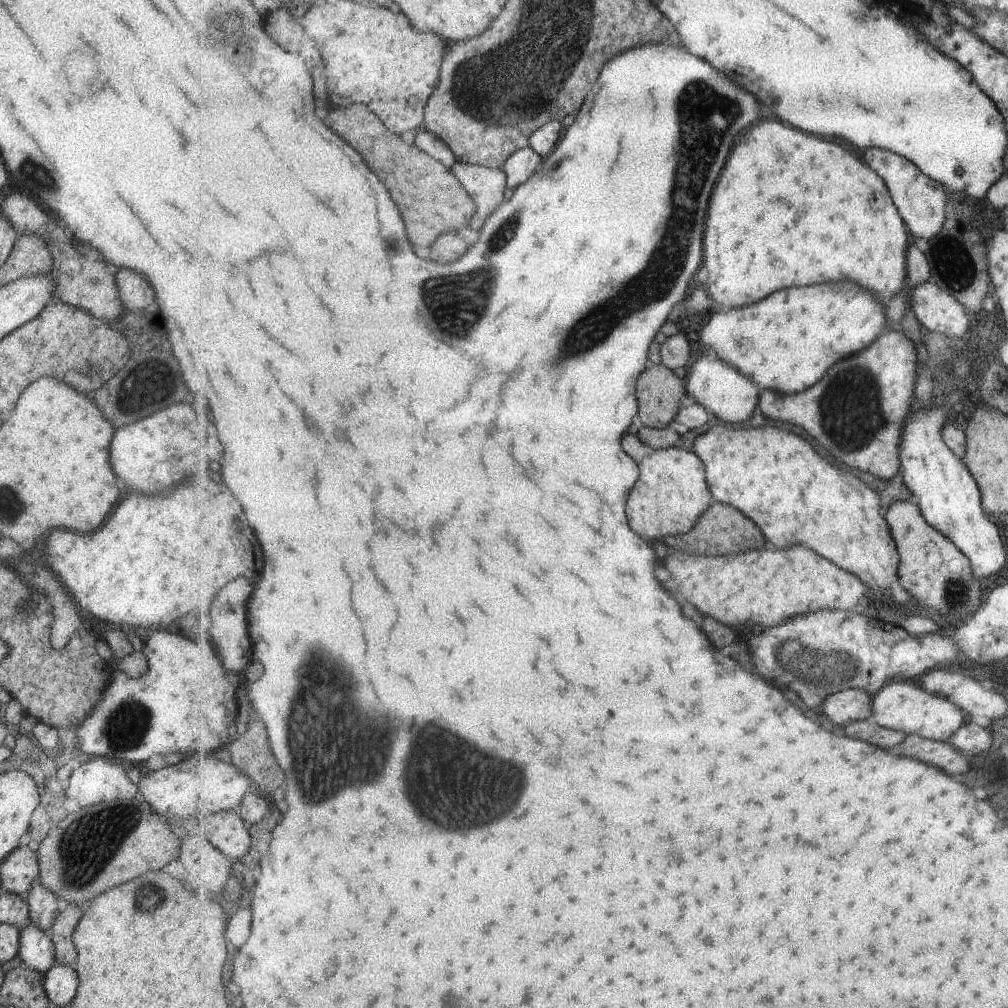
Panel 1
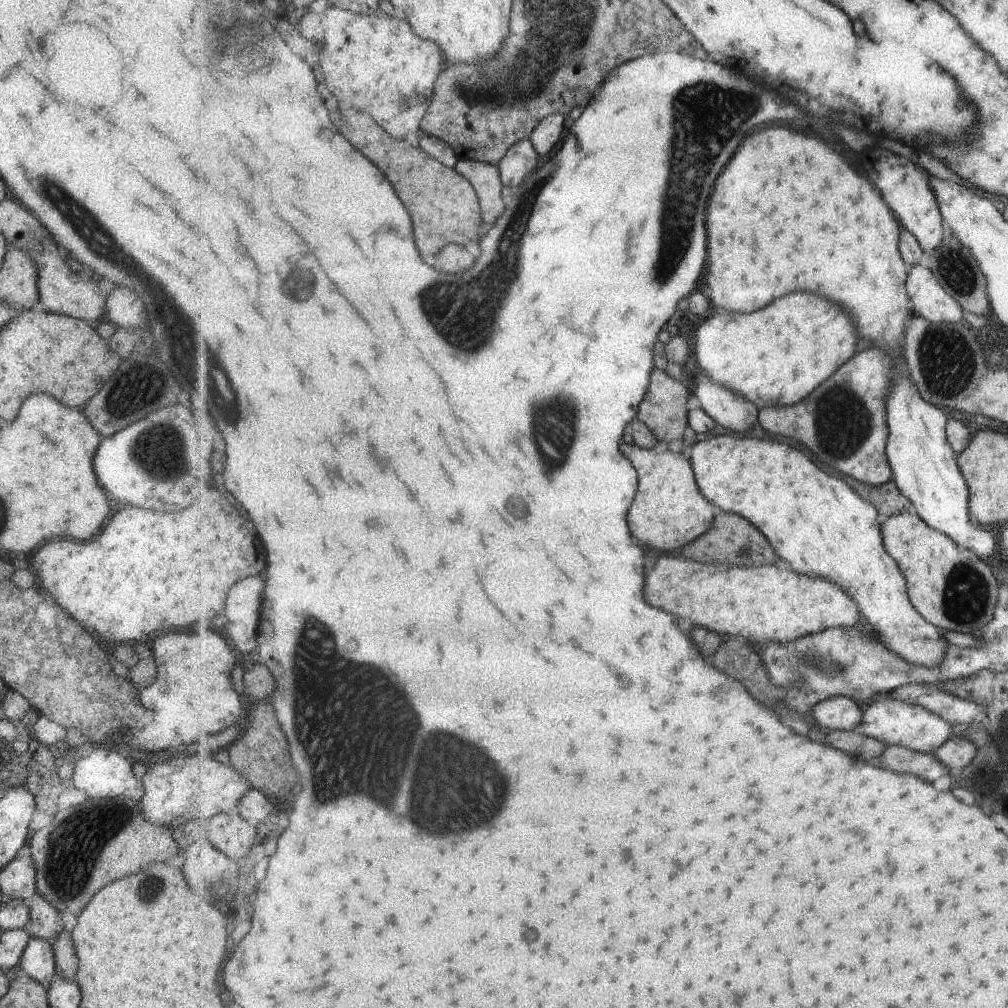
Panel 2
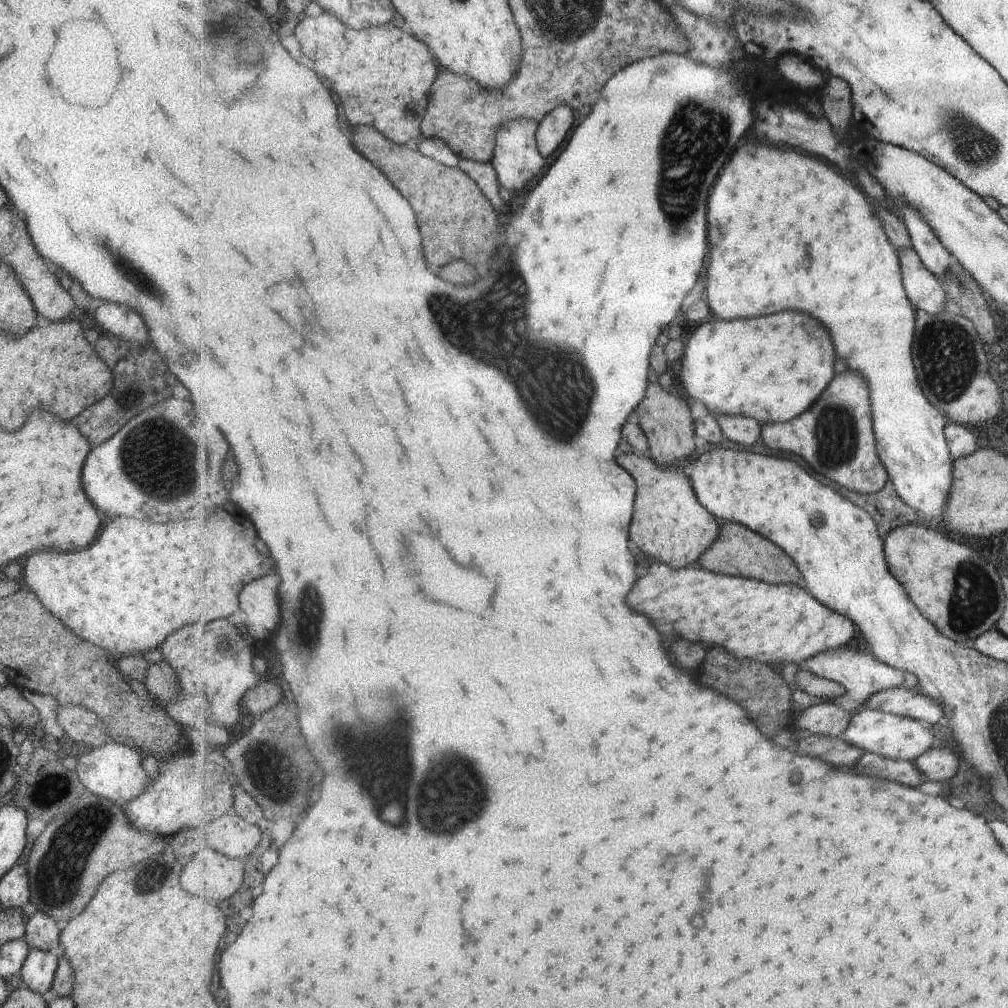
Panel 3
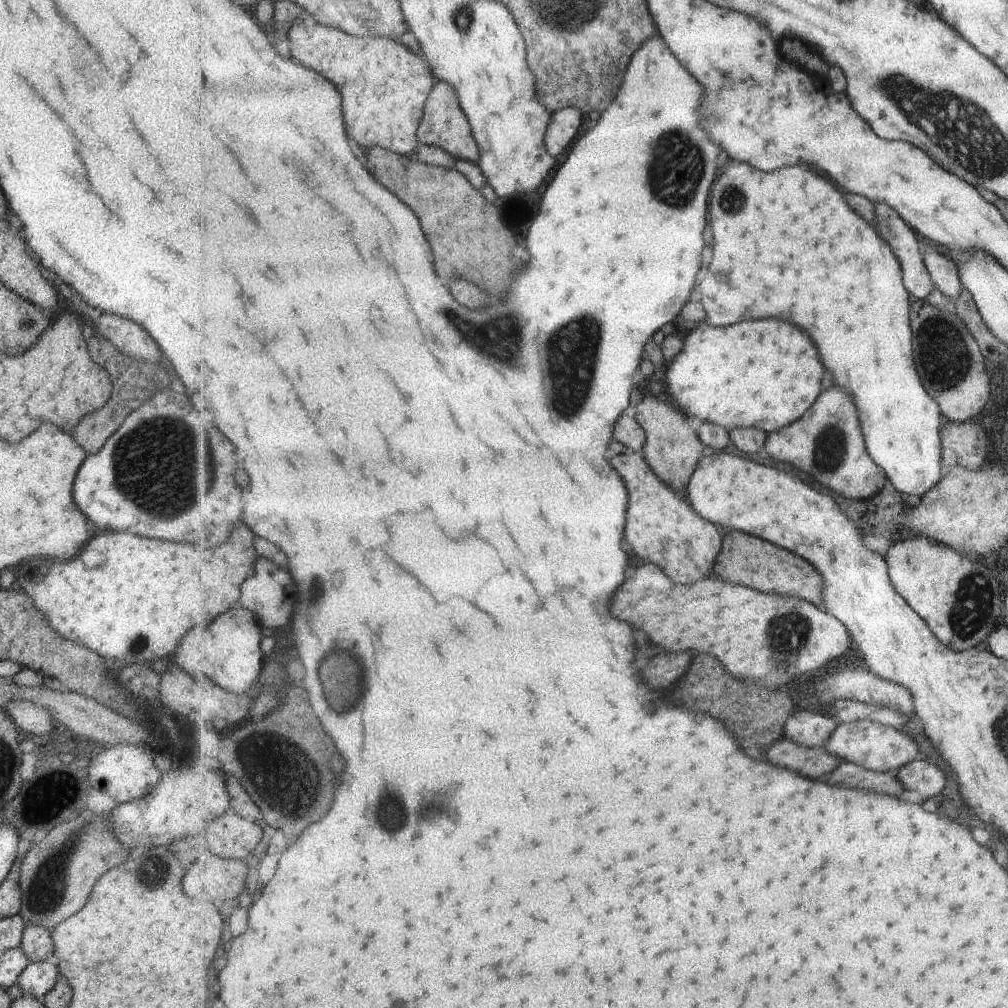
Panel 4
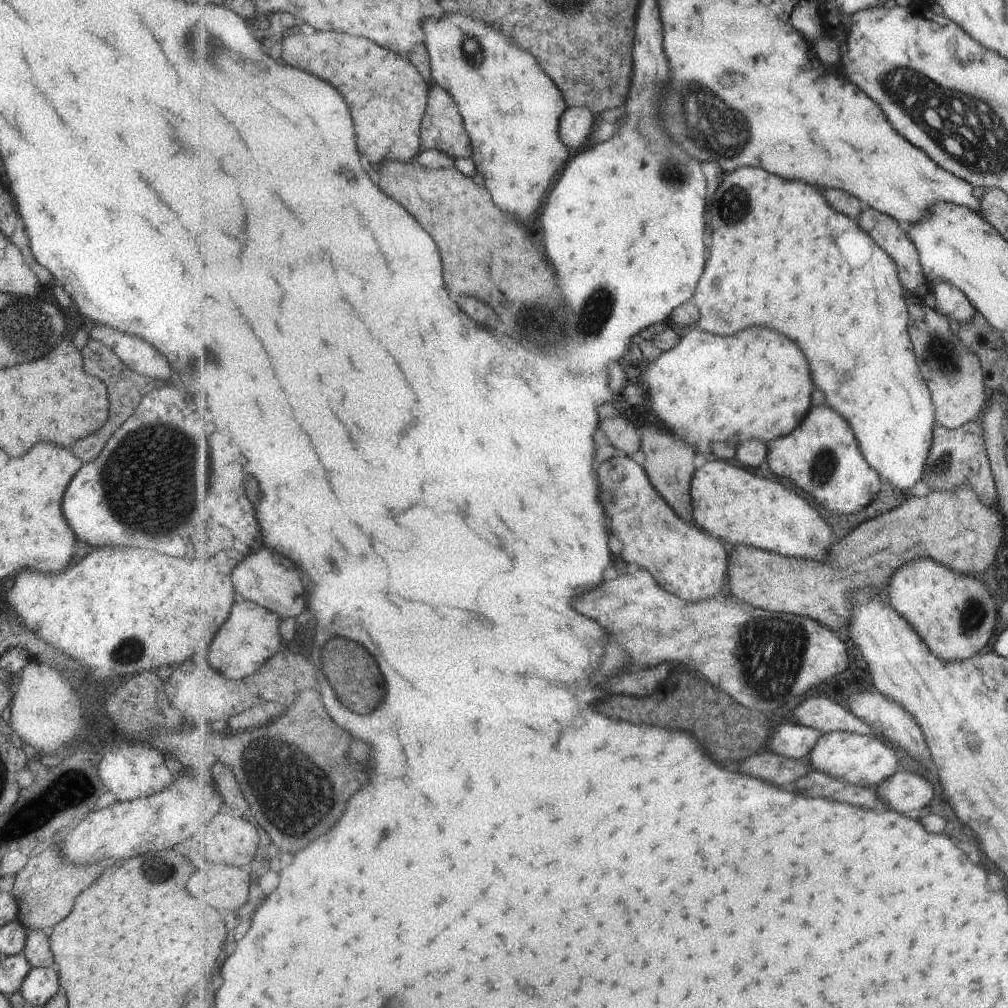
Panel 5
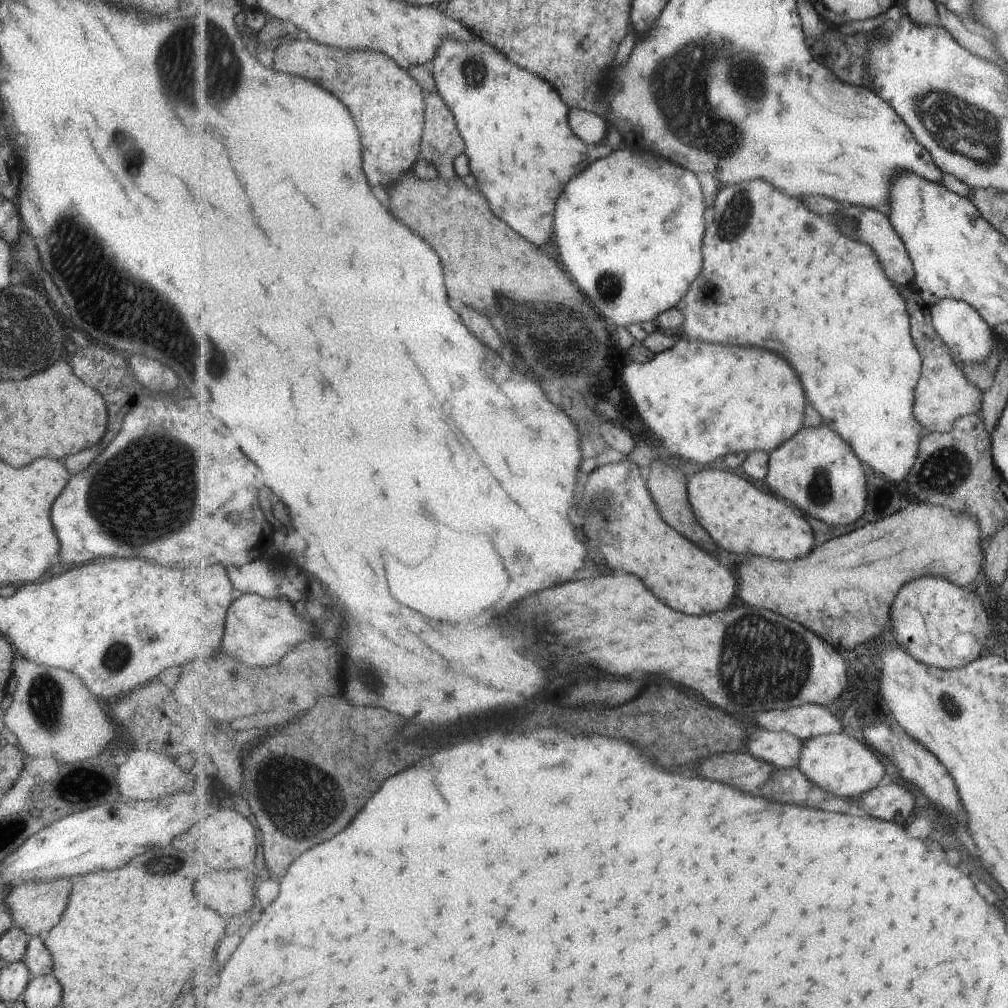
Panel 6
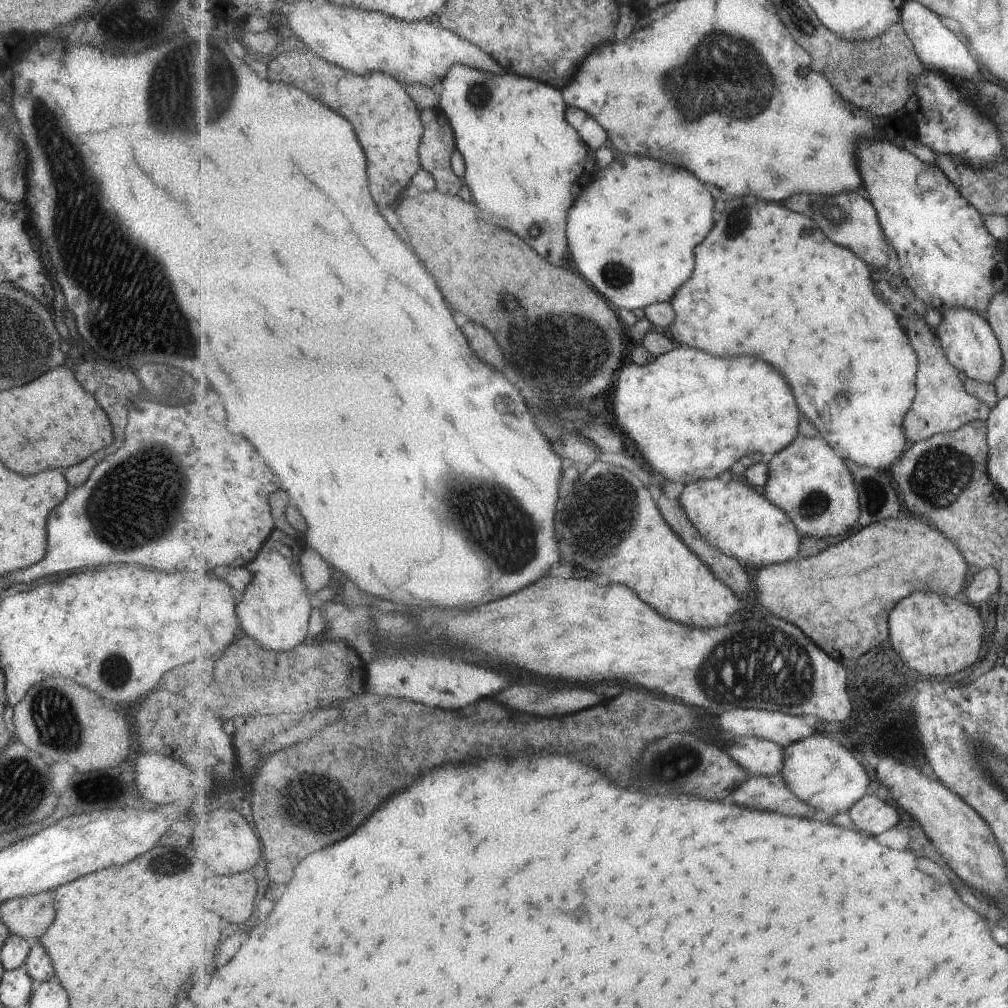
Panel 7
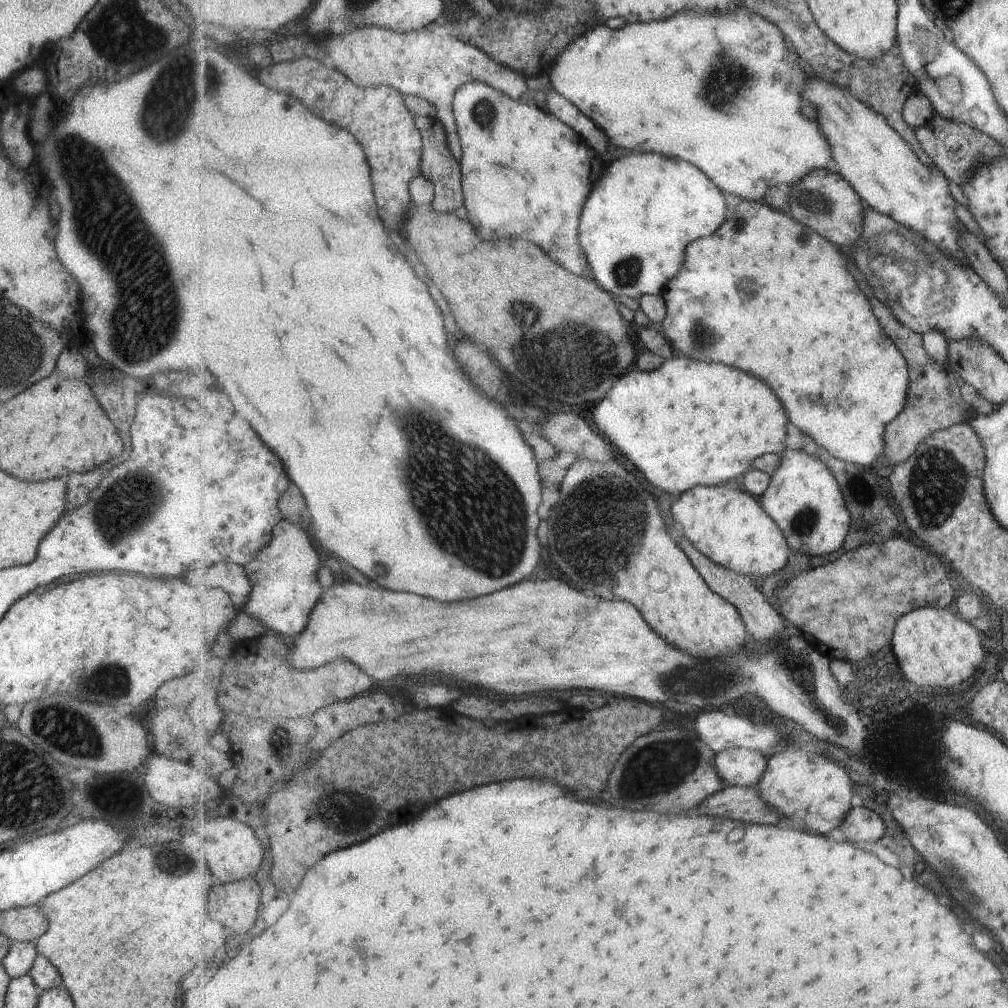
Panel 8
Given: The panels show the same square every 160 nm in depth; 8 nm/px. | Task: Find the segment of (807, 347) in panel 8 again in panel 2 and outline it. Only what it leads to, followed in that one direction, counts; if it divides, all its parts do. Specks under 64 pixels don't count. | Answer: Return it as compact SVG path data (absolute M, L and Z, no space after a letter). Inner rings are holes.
M771 126L765 128L763 132L755 132L753 136L749 136L743 142L743 148L739 148L737 156L733 156L731 164L727 166L727 172L723 172L723 176L719 176L719 184L715 184L715 192L711 196L711 204L709 204L709 212L707 212L707 232L709 232L709 262L707 262L707 272L705 272L705 280L711 286L711 302L719 308L725 308L727 312L757 312L767 308L769 304L773 304L775 300L787 296L787 294L795 294L795 292L809 292L813 290L819 296L827 296L829 300L835 300L839 306L843 306L851 317L854 317L854 323L858 329L858 335L867 340L873 340L877 346L887 348L887 352L891 352L891 356L895 356L895 360L903 354L901 344L904 344L907 322L913 316L913 311L909 309L908 295L908 275L909 266L902 257L900 251L900 236L902 235L902 225L897 219L890 206L886 203L882 193L869 182L865 180L849 162L843 154L835 152L829 144L807 136L803 132L793 132L791 128L785 126ZM901 370L894 372L895 388L891 387L891 400L887 400L887 418L889 420L890 438L887 441L887 456L890 460L893 480L899 490L917 507L918 515L926 521L928 525L938 529L951 537L958 545L963 545L969 550L975 551L979 556L991 556L995 542L987 528L974 522L970 515L970 486L959 468L957 453L950 445L946 428L948 425L947 414L941 408L927 404L911 378L903 374Z

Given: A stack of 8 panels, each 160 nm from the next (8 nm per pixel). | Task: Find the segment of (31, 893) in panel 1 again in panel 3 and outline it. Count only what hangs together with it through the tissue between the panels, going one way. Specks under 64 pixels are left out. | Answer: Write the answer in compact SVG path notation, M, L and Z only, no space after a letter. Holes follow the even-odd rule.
M36 911L26 922L21 940L29 949L45 952L59 951L59 933L62 924L46 914Z

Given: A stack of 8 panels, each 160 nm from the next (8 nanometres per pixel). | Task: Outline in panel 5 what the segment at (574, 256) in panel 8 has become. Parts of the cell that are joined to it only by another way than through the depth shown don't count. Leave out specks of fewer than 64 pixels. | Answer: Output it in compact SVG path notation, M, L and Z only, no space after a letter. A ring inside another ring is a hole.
M459 11L445 13L442 19L427 19L423 28L433 82L447 89L458 104L470 134L474 150L473 162L479 174L485 178L487 190L505 214L521 222L529 222L535 212L539 212L545 194L550 192L555 174L565 168L571 156L571 150L563 144L560 135L560 120L568 109L563 93L557 90L555 82L543 72L533 54L513 46L505 34L485 26L479 18L463 16Z

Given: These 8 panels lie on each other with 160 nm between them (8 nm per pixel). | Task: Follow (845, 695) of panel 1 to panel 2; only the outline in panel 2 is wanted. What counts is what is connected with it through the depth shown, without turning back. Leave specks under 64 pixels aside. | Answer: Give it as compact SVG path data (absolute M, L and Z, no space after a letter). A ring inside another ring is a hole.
M831 697L816 704L812 709L816 726L825 726L830 730L855 732L861 724L863 707L847 697Z

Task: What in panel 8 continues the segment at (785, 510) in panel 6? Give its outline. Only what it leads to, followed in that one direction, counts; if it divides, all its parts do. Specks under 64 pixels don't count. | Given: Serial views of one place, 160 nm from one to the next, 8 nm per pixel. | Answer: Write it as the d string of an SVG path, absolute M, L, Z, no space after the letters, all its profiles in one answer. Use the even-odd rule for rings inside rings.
M723 485L718 487L698 486L677 498L677 502L671 506L671 514L678 534L687 537L695 545L695 548L698 548L715 564L723 565L733 572L760 581L771 574L779 574L789 564L789 554L792 550L782 528L762 507L760 500L752 494L741 492L741 490L729 490Z

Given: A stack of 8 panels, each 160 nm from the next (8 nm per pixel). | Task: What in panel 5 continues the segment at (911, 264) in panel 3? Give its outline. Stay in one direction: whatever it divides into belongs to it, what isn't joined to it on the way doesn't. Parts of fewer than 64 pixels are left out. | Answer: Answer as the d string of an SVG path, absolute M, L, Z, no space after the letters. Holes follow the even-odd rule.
M871 206L867 210L864 210L857 220L859 220L859 226L861 226L865 232L869 232L869 236L873 238L881 248L884 248L885 252L888 252L891 258L898 264L898 275L901 276L901 280L903 280L908 294L917 295L922 299L924 296L927 296L931 290L929 280L923 270L918 248L910 239L905 226L892 216L879 212L878 209L874 209Z

